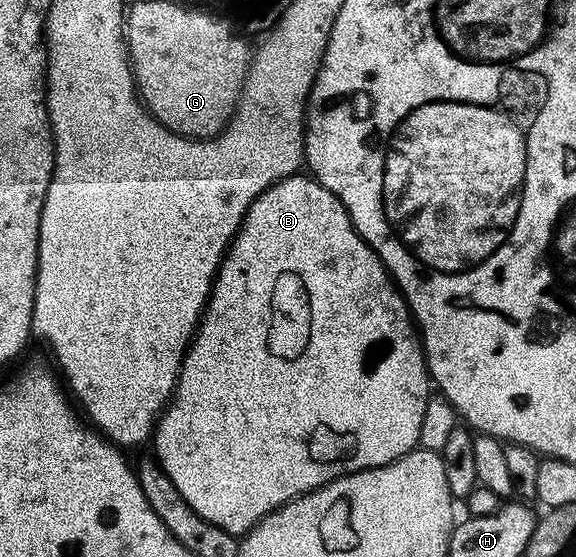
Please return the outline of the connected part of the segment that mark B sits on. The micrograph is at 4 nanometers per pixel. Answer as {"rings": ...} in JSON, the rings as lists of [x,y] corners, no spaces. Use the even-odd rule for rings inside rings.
{"rings":[[[311,176],[287,177],[254,199],[248,214],[244,216],[244,222],[240,224],[240,230],[228,246],[220,270],[216,273],[212,293],[208,296],[208,306],[196,326],[196,336],[184,354],[172,400],[164,406],[154,426],[154,457],[170,483],[178,487],[178,495],[182,495],[182,499],[186,499],[186,503],[194,507],[202,519],[206,519],[206,523],[212,523],[214,527],[233,535],[243,535],[266,515],[294,498],[301,497],[303,493],[321,489],[326,483],[344,477],[347,473],[389,465],[417,448],[421,444],[420,432],[424,429],[424,416],[428,413],[428,389],[428,364],[424,361],[418,330],[403,295],[384,270],[384,264],[358,235],[350,223],[346,207],[342,207],[333,193],[326,191],[326,187],[322,187]]]}

